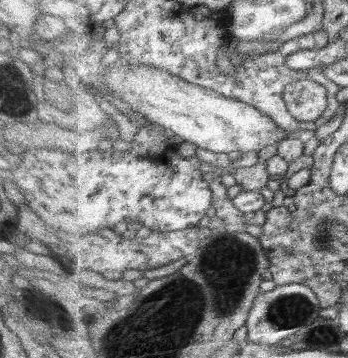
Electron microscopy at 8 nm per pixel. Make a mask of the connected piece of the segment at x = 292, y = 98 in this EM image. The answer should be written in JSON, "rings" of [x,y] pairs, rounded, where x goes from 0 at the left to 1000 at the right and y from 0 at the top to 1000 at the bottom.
{"rings":[[[859,221],[813,254],[833,316],[871,341],[908,341],[945,296],[945,254],[934,237],[888,221]]]}

